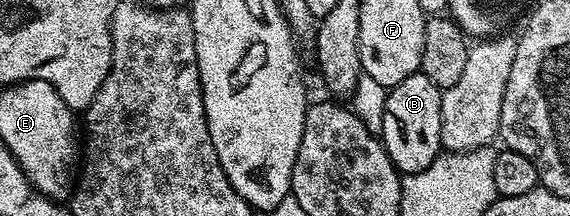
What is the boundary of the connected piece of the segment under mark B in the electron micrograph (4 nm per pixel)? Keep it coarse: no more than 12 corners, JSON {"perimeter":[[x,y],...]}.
{"perimeter":[[422,71],[388,89],[378,135],[397,172],[441,155],[441,95]]}

